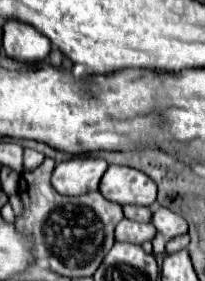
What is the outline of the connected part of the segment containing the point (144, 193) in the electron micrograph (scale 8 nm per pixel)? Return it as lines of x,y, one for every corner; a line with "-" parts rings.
111,164
103,174
99,192
117,204
151,206
157,198
157,186
151,182
151,178
147,178
147,174
117,164

